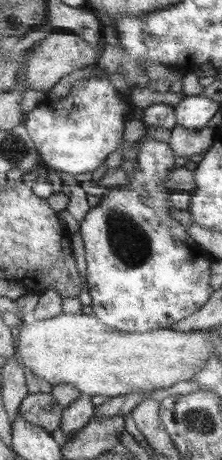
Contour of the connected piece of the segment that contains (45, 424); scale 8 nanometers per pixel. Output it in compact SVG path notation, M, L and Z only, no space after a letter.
M29 393L20 406L25 420L52 432L63 422L63 406L51 393Z

